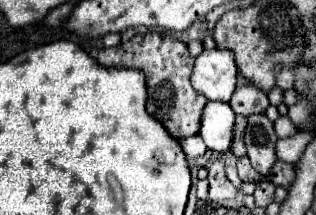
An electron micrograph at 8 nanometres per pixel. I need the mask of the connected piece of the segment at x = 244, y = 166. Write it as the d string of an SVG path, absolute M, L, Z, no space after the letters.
M248 156L240 158L236 168L238 168L238 176L240 176L240 180L242 180L242 182L258 182L258 180L262 180L262 176L260 176L252 166L250 166Z

